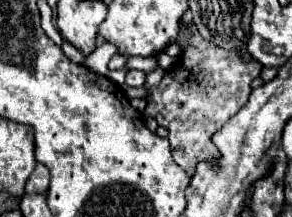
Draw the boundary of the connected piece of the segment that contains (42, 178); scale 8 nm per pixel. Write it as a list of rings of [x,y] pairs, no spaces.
[[[37,165],[33,175],[29,177],[27,185],[25,185],[25,193],[45,193],[49,185],[49,171],[43,169],[43,165]]]

